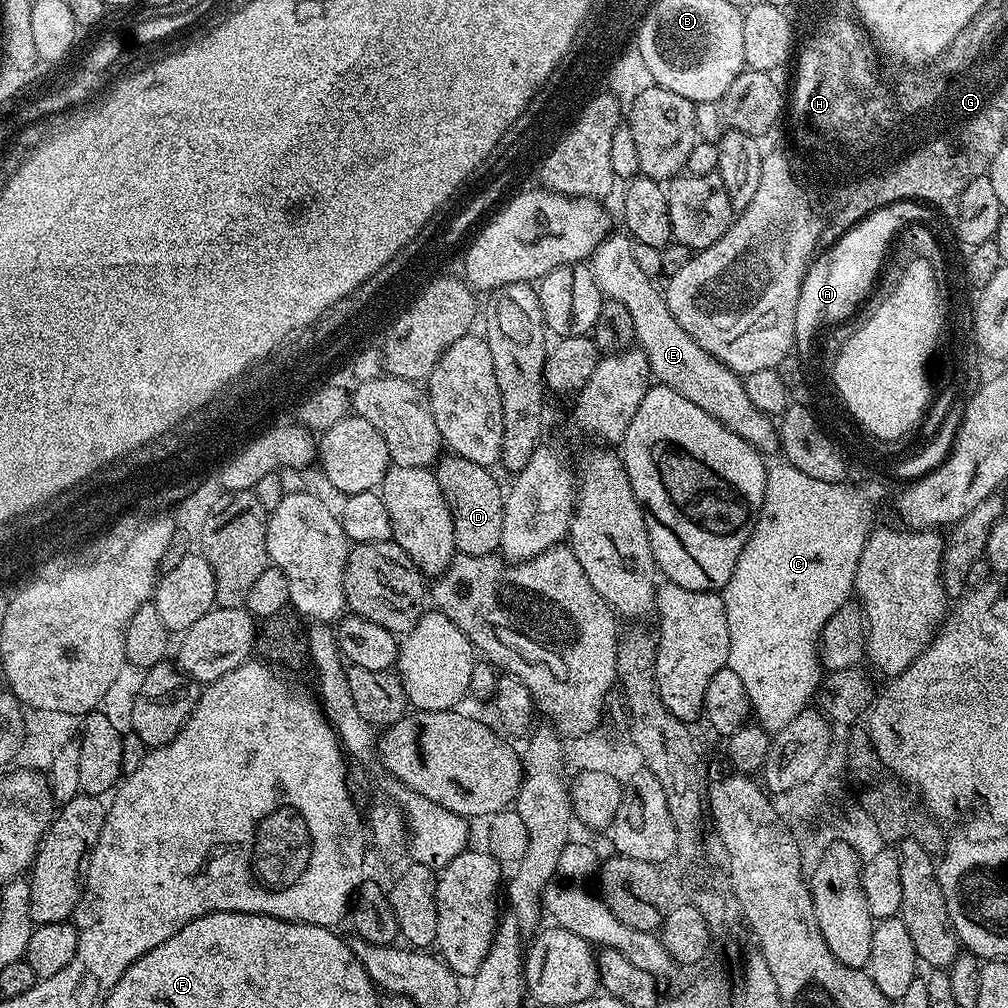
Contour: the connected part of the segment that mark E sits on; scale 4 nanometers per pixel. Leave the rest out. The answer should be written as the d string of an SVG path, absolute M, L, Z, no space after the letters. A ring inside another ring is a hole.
M613 231L599 244L590 257L590 267L605 297L614 302L622 302L622 306L626 306L630 318L634 318L635 343L640 351L646 354L649 373L655 379L657 376L660 379L657 381L663 387L678 390L678 394L682 394L682 398L690 398L690 402L694 402L694 406L702 406L702 410L706 410L706 414L710 414L715 420L722 422L730 430L734 430L734 434L738 434L746 442L750 442L761 450L775 449L778 444L777 425L770 418L766 418L763 411L758 410L758 406L754 406L754 402L750 402L750 397L746 395L744 389L743 379L718 362L709 352L702 350L702 346L698 346L698 342L694 342L694 338L690 338L690 334L686 334L686 330L682 330L682 326L678 326L674 314L670 314L668 303L664 301L663 291L659 287L656 289L657 281L651 276L642 274L642 270L634 263L633 241L623 231L620 232Z

